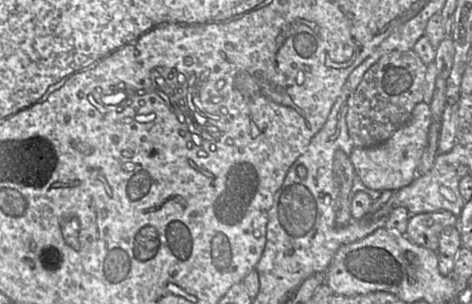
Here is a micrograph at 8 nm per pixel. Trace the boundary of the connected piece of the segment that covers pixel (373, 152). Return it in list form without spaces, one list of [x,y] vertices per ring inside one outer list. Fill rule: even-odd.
[[[422,101],[414,107],[409,120],[384,143],[369,148],[355,147],[349,158],[364,186],[382,192],[398,191],[410,185],[417,176],[417,166],[428,144],[432,122],[430,105]]]

